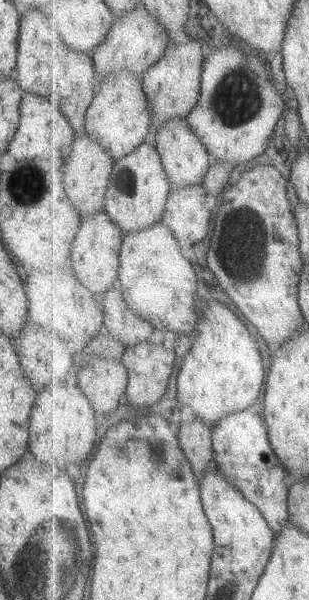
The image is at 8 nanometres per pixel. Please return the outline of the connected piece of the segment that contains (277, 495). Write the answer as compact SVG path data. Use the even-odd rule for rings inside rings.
M251 407L227 416L213 427L215 464L221 468L226 477L259 508L264 511L271 528L277 537L283 534L285 524L289 524L290 494L288 469L273 448L269 435L269 422L265 419L262 408Z

